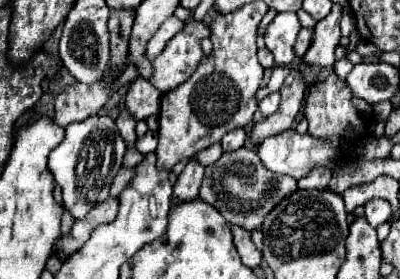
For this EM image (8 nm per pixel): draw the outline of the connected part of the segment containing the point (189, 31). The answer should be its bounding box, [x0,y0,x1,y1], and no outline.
[149,17,210,94]

